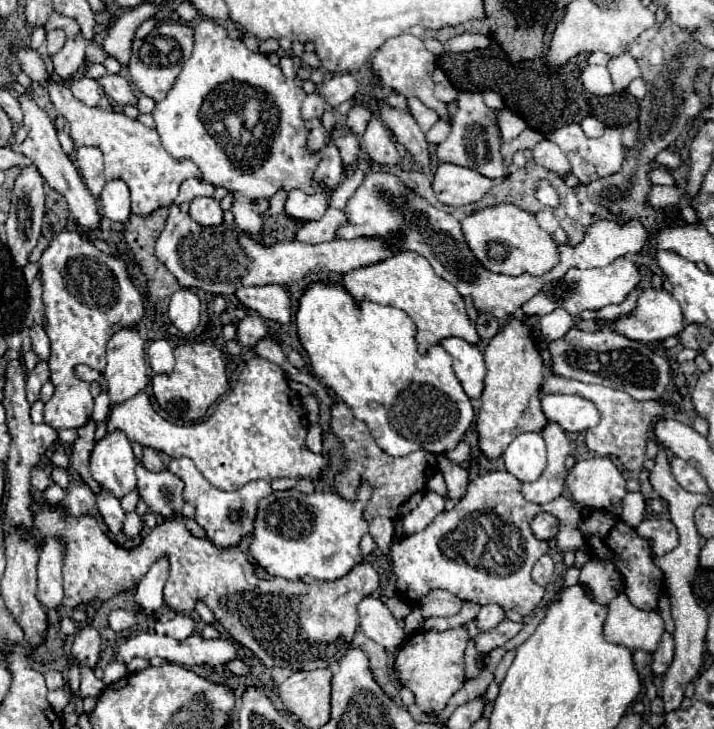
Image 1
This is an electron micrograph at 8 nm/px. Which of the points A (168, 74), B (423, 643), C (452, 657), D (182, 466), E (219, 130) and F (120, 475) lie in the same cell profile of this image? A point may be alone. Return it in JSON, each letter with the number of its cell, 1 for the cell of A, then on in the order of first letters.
{"A":1,"B":2,"C":2,"D":3,"E":4,"F":5}

